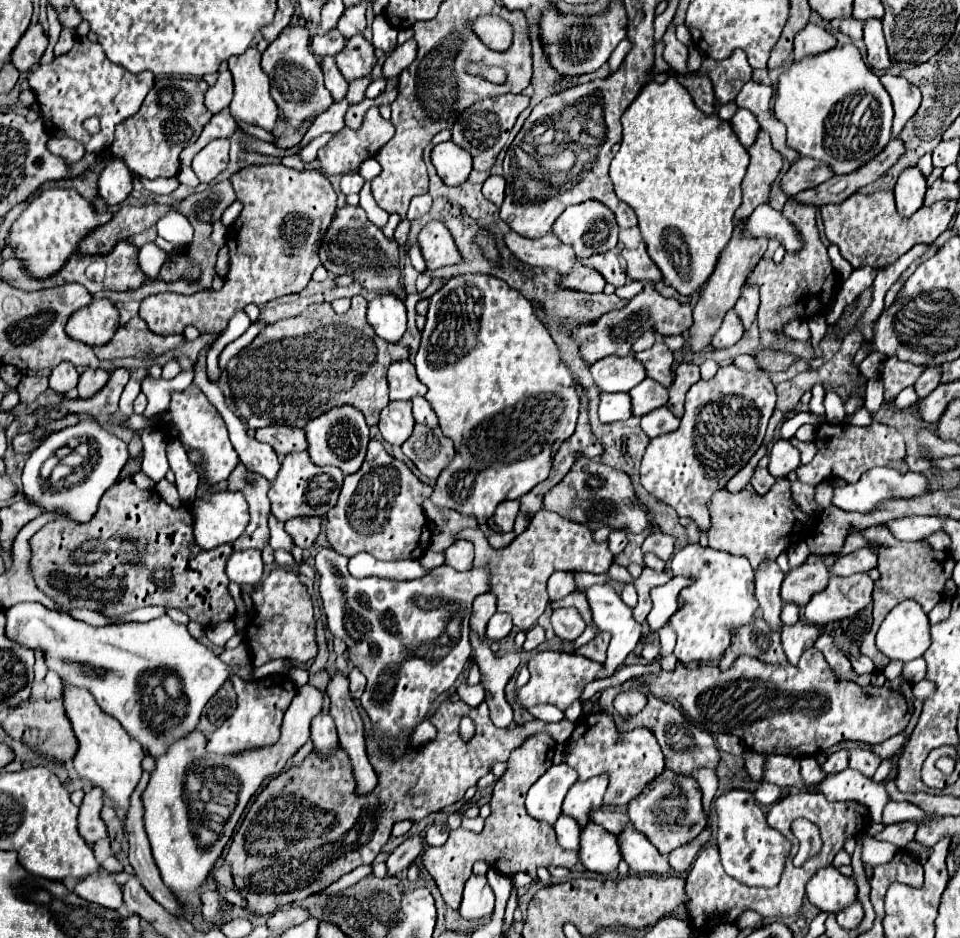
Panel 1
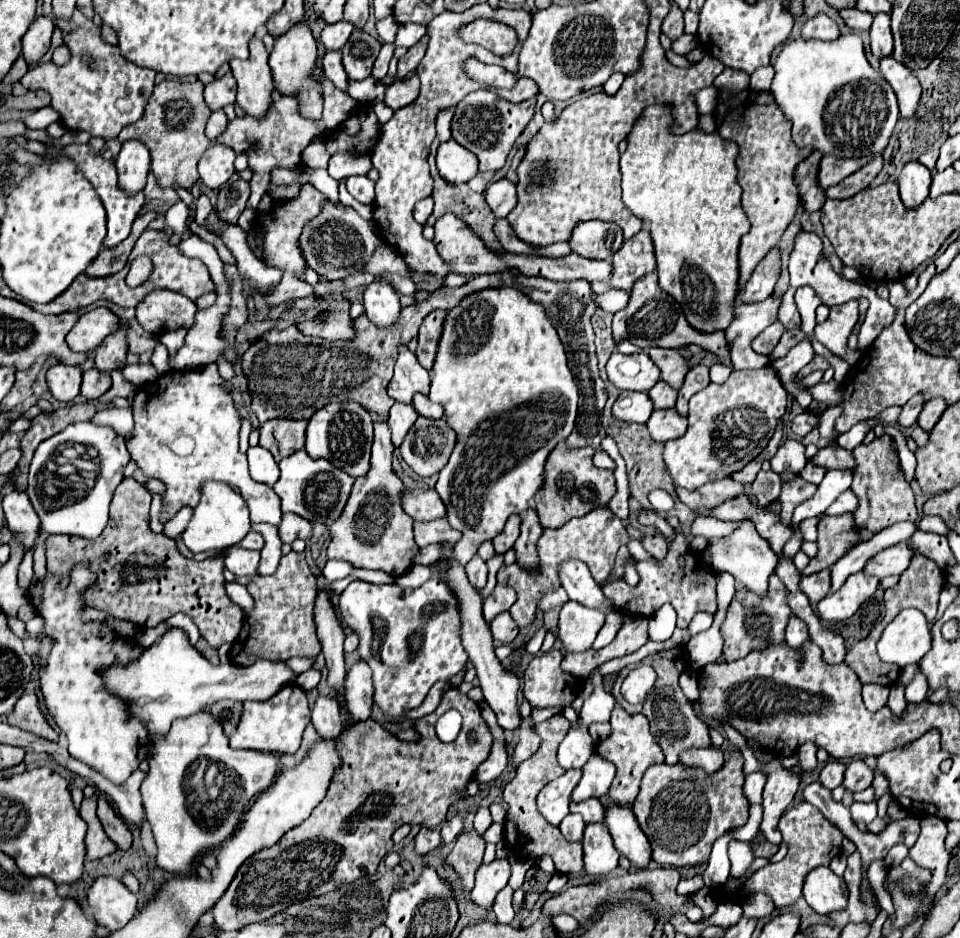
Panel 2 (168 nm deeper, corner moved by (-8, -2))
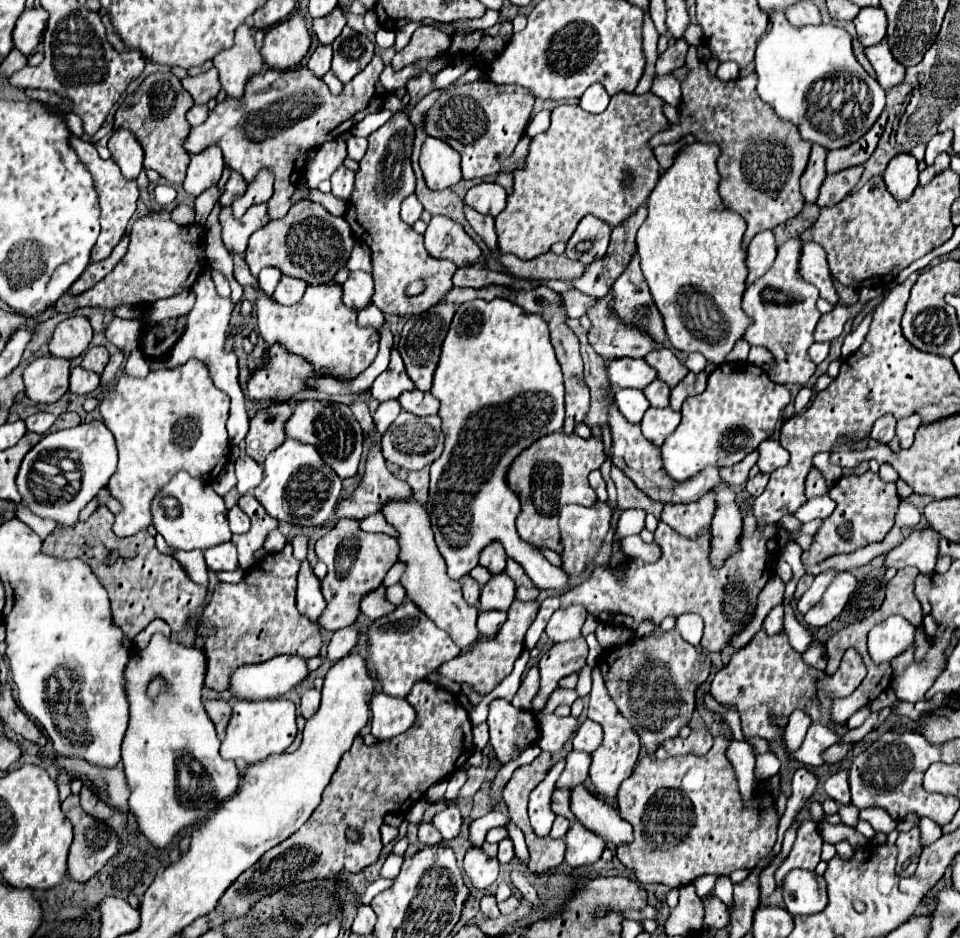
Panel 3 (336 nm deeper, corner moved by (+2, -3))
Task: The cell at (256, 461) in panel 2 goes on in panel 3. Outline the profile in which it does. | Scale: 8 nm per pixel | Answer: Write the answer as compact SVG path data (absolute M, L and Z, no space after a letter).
M240 456L236 460L236 478L238 478L236 490L240 494L254 490L262 482L262 476L264 476L262 466L256 460L252 460L250 456Z

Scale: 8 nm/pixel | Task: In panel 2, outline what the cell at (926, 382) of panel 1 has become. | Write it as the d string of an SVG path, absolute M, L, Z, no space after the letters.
M916 395L916 397L912 397L906 405L902 405L902 411L900 411L900 415L898 415L898 427L902 427L902 429L908 429L908 427L912 427L914 423L916 423L916 417L920 415L920 411L922 411L922 397L920 395Z

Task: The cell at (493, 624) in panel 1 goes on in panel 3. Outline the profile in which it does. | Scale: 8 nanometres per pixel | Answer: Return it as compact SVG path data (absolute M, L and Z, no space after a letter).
M498 610L482 612L482 614L478 614L478 632L484 638L492 638L492 636L496 636L496 632L500 630L500 626L504 622L506 622L506 612L498 612Z

